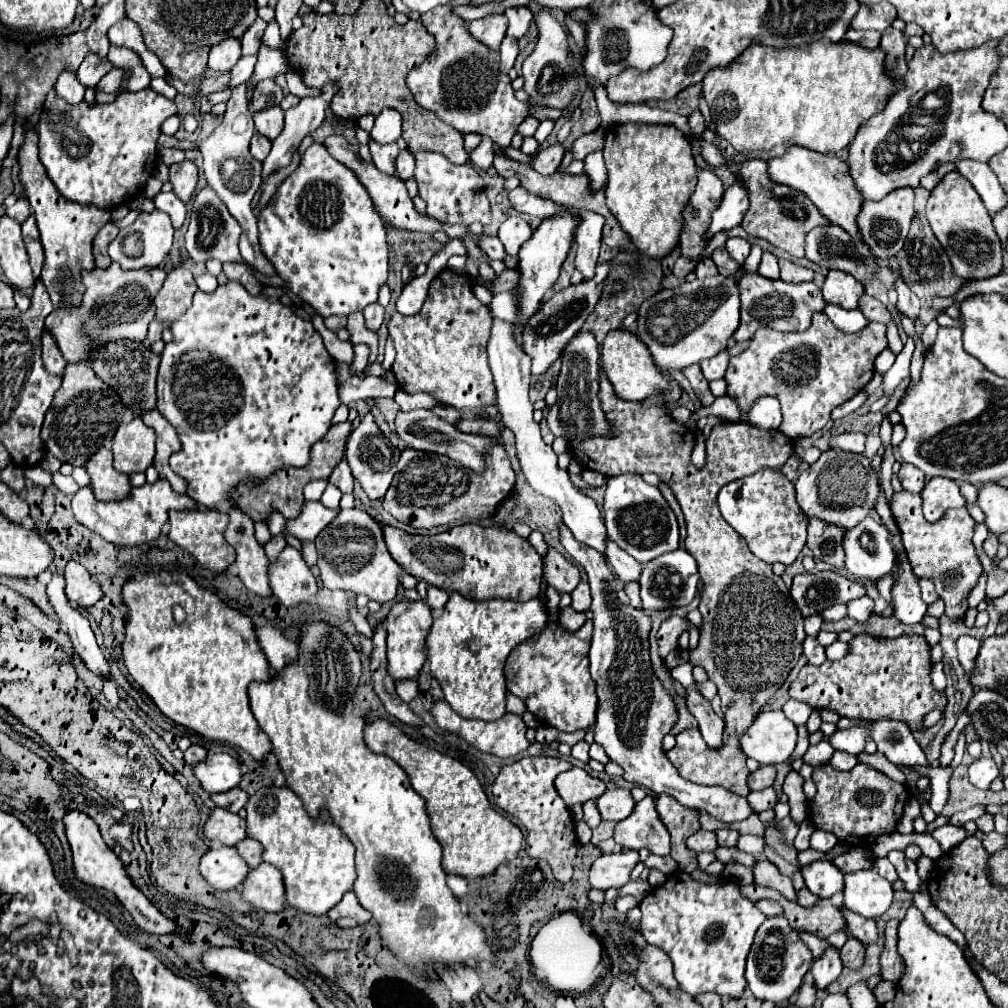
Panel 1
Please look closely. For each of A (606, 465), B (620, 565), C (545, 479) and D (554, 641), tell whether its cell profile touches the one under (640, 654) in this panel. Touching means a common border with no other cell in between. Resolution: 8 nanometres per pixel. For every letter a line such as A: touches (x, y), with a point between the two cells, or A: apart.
A: touches (700, 783)
B: touches (609, 565)
C: touches (581, 542)
D: touches (590, 673)

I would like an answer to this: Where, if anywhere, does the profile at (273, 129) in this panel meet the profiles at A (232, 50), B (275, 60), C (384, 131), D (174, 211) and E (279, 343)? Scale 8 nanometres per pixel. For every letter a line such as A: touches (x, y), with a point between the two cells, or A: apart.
A: apart
B: apart
C: apart
D: apart
E: apart

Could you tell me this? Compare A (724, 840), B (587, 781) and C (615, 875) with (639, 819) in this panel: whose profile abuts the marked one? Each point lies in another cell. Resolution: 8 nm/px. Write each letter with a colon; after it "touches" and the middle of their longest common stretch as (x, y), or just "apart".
A: apart
B: apart
C: touches (630, 849)

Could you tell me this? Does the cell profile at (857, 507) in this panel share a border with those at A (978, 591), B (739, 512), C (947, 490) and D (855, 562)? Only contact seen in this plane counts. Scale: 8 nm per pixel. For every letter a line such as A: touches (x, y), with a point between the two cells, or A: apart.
A: apart
B: touches (798, 503)
C: apart
D: touches (859, 522)

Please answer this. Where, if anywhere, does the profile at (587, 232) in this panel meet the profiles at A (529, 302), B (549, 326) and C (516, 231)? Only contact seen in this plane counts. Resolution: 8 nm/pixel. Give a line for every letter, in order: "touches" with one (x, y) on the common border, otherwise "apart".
A: touches (577, 226)
B: touches (594, 273)
C: apart

